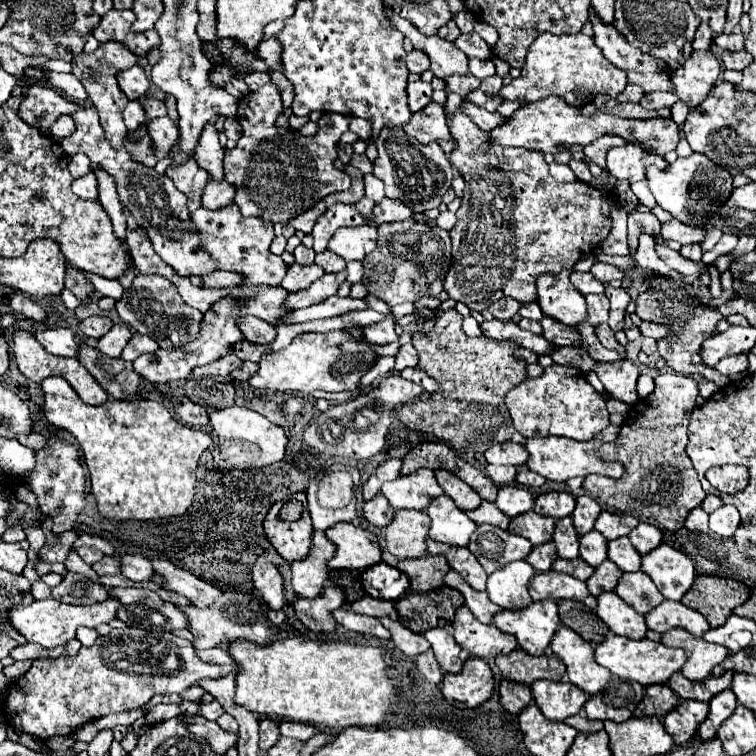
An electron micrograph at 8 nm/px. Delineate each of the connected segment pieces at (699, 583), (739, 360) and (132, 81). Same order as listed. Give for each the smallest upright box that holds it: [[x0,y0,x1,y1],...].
[[682,576,750,628],[716,354,748,376],[118,66,150,100]]

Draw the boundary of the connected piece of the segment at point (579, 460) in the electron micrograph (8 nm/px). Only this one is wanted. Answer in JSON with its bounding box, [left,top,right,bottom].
[526,425,624,482]

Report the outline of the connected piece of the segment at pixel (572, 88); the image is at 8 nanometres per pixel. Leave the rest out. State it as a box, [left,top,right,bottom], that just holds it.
[500,32,628,108]

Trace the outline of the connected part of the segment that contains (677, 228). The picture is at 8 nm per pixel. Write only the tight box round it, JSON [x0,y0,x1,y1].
[662,220,706,244]

